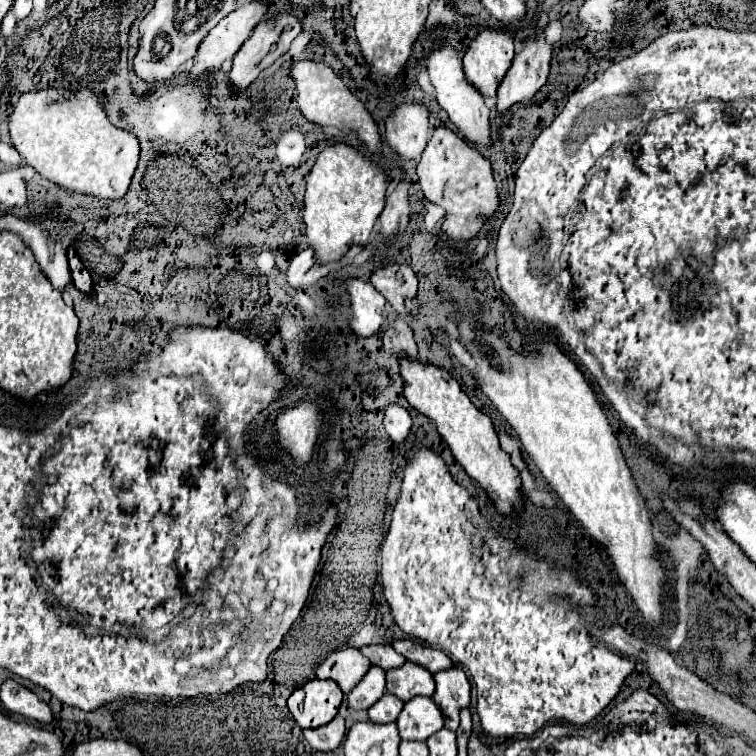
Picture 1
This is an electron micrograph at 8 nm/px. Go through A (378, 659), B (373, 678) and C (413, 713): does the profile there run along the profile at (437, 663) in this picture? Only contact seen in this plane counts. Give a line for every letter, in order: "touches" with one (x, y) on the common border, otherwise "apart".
A: touches (398, 653)
B: apart
C: apart

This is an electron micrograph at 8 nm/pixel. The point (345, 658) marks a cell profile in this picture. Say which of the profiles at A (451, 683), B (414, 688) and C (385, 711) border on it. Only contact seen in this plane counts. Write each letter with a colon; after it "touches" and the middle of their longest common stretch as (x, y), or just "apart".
A: apart
B: apart
C: apart

